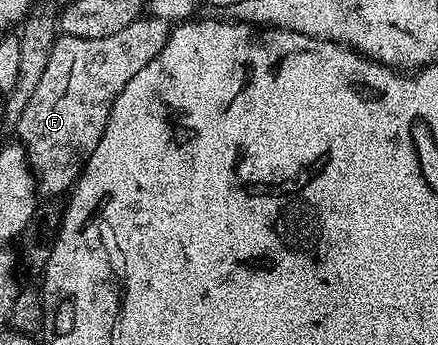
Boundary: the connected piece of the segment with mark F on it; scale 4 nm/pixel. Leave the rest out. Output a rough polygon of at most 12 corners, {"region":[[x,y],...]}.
{"region":[[140,16],[59,36],[17,124],[38,193],[66,195],[111,105],[167,42]]}

